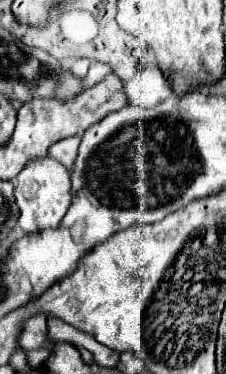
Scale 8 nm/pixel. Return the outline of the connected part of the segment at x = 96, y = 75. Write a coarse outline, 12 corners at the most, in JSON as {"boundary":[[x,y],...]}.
{"boundary":[[92,62],[82,90],[92,88],[110,74],[110,66]]}

